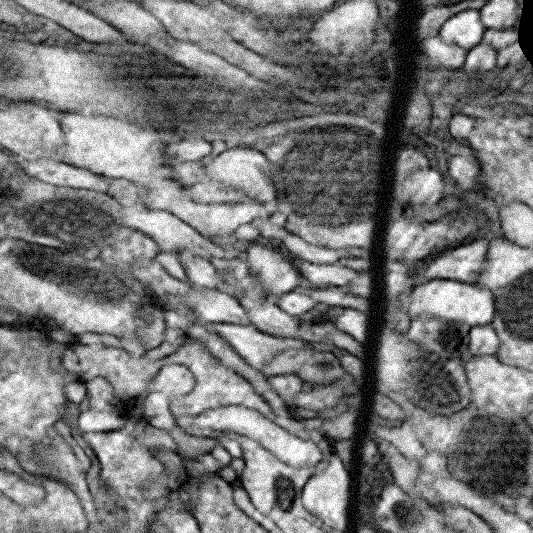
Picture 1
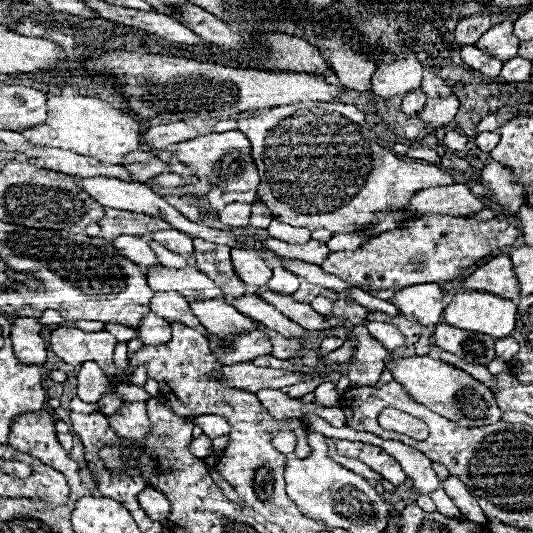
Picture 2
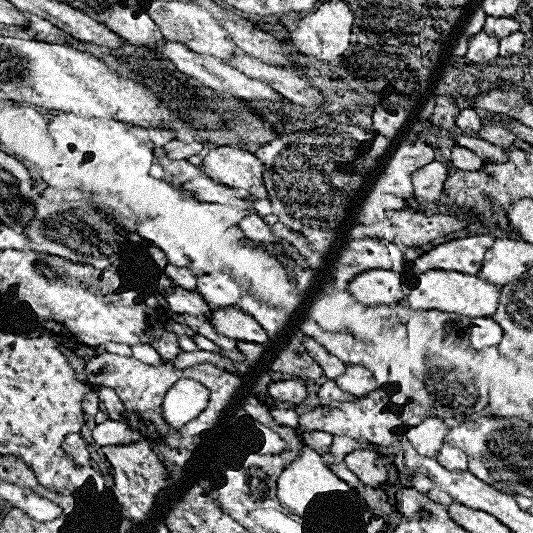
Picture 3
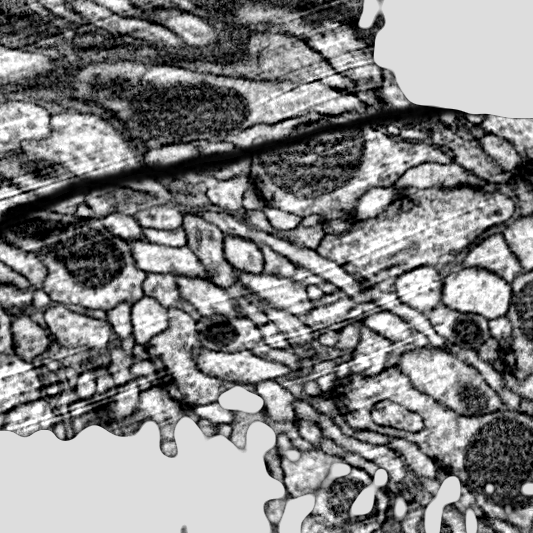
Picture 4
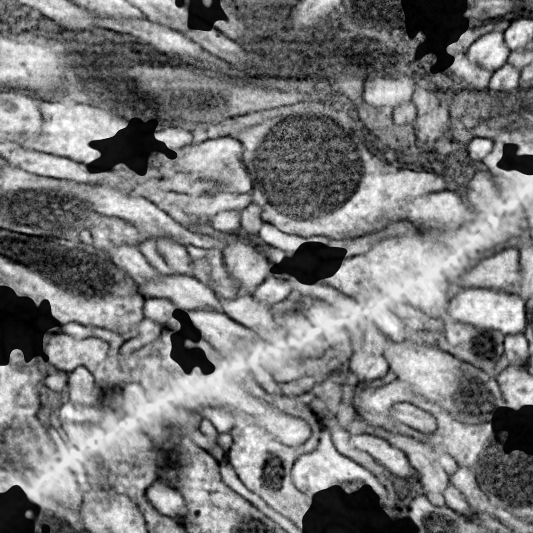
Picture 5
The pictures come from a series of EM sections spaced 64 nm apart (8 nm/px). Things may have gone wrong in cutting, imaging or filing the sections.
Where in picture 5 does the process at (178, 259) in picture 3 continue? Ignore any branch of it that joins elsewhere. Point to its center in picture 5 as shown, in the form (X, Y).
(143, 213)

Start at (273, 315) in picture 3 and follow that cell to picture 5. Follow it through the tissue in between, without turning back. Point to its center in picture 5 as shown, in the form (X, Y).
(253, 314)

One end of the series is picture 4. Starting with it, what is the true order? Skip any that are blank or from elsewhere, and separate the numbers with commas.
4, 2, 5, 1, 3

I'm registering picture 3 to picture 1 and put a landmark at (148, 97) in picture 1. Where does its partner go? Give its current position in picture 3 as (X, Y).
(137, 95)

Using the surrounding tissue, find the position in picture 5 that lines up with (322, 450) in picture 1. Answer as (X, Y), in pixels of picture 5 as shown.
(312, 427)

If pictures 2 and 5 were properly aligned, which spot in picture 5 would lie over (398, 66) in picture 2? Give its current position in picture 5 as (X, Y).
(389, 72)

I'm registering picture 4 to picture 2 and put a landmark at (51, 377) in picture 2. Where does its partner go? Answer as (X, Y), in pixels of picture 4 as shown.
(47, 366)

